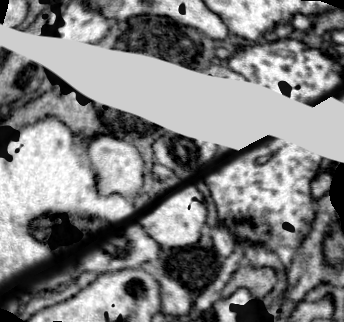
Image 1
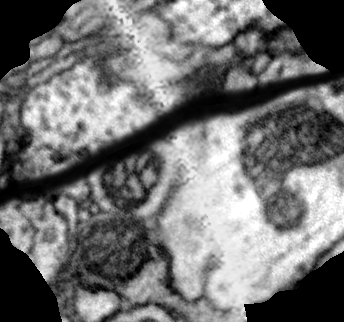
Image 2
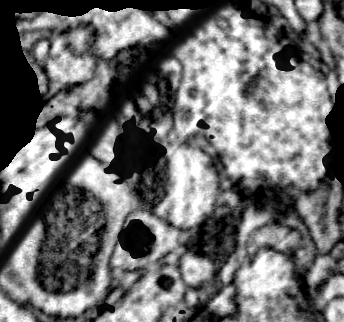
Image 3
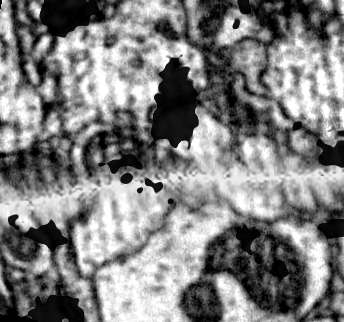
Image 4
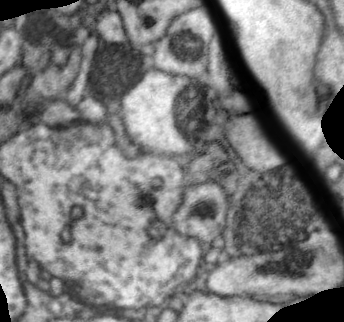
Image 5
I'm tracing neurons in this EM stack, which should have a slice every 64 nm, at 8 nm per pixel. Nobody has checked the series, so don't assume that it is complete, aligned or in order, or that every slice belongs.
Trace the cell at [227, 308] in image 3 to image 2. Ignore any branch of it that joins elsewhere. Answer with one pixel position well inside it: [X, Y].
[248, 40]

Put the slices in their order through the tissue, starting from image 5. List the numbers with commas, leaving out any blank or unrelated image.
5, 1, 3, 2, 4

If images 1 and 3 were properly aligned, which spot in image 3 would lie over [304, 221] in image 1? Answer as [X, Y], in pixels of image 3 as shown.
[328, 190]

